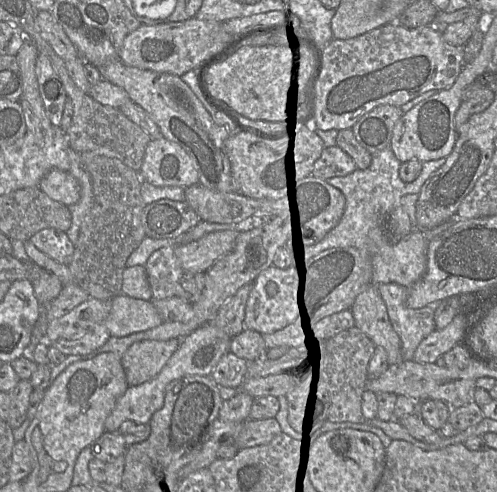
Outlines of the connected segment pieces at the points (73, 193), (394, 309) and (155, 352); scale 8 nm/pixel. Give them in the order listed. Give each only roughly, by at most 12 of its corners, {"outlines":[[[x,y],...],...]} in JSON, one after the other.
{"outlines":[[[50,170],[38,187],[66,206],[77,203],[80,184],[69,171]],[[377,285],[401,340],[402,361],[413,360],[435,329],[437,302],[407,306],[409,288]],[[182,339],[133,343],[121,358],[129,386],[153,379]]]}

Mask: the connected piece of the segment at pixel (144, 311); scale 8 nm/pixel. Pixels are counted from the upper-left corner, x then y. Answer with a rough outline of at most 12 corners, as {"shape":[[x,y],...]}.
{"shape":[[120,294],[106,326],[125,337],[163,323],[152,300]]}

